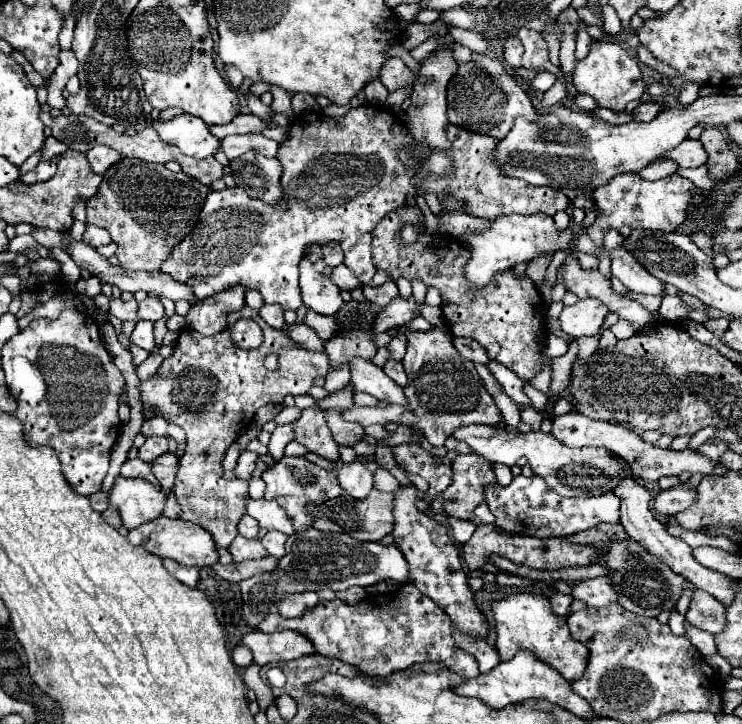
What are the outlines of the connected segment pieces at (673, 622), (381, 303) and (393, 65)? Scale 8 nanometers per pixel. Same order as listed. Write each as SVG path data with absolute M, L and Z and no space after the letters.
M672 611L668 625L670 625L672 631L676 631L676 635L686 635L686 629L684 629L684 615Z
M386 281L384 285L380 287L374 287L374 285L362 285L362 291L364 291L364 297L378 305L378 307L386 307L396 295L398 295L398 287L394 281Z
M390 57L380 69L380 81L388 91L396 91L412 83L412 71L398 57Z

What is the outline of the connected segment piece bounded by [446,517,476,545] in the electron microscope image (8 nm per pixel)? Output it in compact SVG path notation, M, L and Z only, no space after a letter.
M446 517L446 521L448 521L448 527L450 527L452 533L454 533L454 539L456 539L458 543L462 543L462 545L472 537L472 533L474 533L474 529L476 529L476 523L474 523L474 521L460 521L460 519L456 519L456 517Z

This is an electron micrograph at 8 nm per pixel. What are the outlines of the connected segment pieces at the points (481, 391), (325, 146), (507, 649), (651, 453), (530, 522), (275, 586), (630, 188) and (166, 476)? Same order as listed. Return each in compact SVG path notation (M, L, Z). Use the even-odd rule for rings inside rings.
M438 325L430 331L408 331L406 327L400 327L402 333L408 337L408 351L404 361L404 369L408 375L408 385L404 387L404 393L410 401L410 407L400 405L388 405L388 407L348 407L340 409L340 415L346 421L358 423L362 427L368 427L372 423L386 425L390 421L396 421L400 425L414 425L418 427L430 445L442 447L444 441L452 435L454 429L462 425L482 423L482 425L500 425L504 421L496 401L486 391L480 375L474 369L474 363L464 359L456 347L452 345L452 335L444 333L444 325Z
M360 105L336 119L322 113L300 115L290 125L288 137L280 143L280 153L276 155L284 165L280 179L284 197L276 205L266 205L260 199L248 197L240 187L210 191L194 233L176 245L172 257L160 271L172 275L176 281L192 285L196 299L242 285L246 291L260 291L266 303L278 303L282 309L296 311L302 305L298 263L304 257L304 249L336 241L346 257L344 263L362 283L370 283L376 273L376 267L372 265L372 229L376 229L378 221L388 213L404 207L410 195L418 193L410 181L414 171L404 167L396 157L400 147L410 147L414 153L420 153L420 147L408 137L406 127L386 107Z
M508 593L502 599L492 601L492 621L496 629L496 649L502 657L502 661L508 661L516 655L520 649L532 651L540 661L556 669L566 681L576 681L582 677L586 663L588 663L588 649L572 641L566 617L558 617L550 609L550 601L542 593Z
M566 413L560 417L552 419L552 435L570 445L570 447L584 447L584 445L592 445L592 447L608 447L612 451L616 451L618 455L622 455L624 459L630 461L632 469L636 475L640 475L646 481L658 481L664 475L678 475L682 471L690 471L690 473L702 473L702 475L710 475L716 467L716 463L708 461L706 457L692 453L690 449L684 451L672 451L672 449L660 449L652 443L642 441L634 431L618 425L618 423L604 423L604 421L596 421L590 417L584 417L580 413Z
M518 475L512 479L508 487L498 483L486 487L486 503L496 517L496 525L518 533L518 535L532 535L538 539L550 537L564 537L570 533L578 533L590 529L600 523L618 523L620 519L620 499L614 493L604 493L600 497L560 497L552 493L542 477L524 477Z
M318 529L298 531L288 537L286 555L278 559L278 567L274 569L274 573L262 573L240 581L242 619L250 629L258 629L258 625L266 619L268 611L278 613L280 599L284 599L290 593L320 591L320 589L342 591L354 585L370 587L388 579L396 583L406 583L408 577L410 577L408 561L394 543L392 545L370 543L370 541L360 543L348 537L346 533L328 533Z
M624 173L612 177L606 185L598 187L594 191L596 201L596 221L586 231L592 235L592 239L602 241L602 235L608 229L616 229L622 237L628 237L632 229L648 229L648 231L676 231L676 225L682 225L684 213L690 199L692 181L684 179L680 175L670 175L666 179L658 181L646 181L638 175Z
M156 465L156 467L152 467L152 473L154 473L154 477L160 481L160 485L162 485L164 491L174 485L174 477L176 477L176 467L174 467L174 465L170 465L170 467Z

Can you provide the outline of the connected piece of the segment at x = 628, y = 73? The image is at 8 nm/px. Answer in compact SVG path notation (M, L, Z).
M594 41L590 45L588 57L576 63L572 83L578 93L592 95L600 103L600 107L608 107L616 113L624 111L626 103L640 99L644 93L644 81L636 59L630 55L630 51L624 45L616 45L608 41Z

